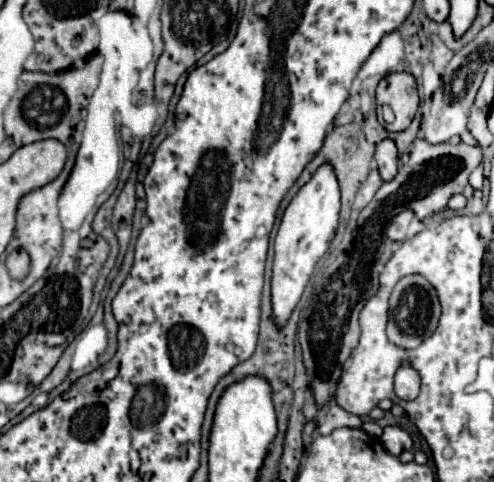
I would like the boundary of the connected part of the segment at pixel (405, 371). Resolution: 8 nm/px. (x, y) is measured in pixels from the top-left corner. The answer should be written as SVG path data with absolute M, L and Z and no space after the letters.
M403 362L399 366L399 370L395 372L395 385L403 384L403 399L415 400L415 396L419 396L419 374L415 372L415 368L411 368L411 364Z

